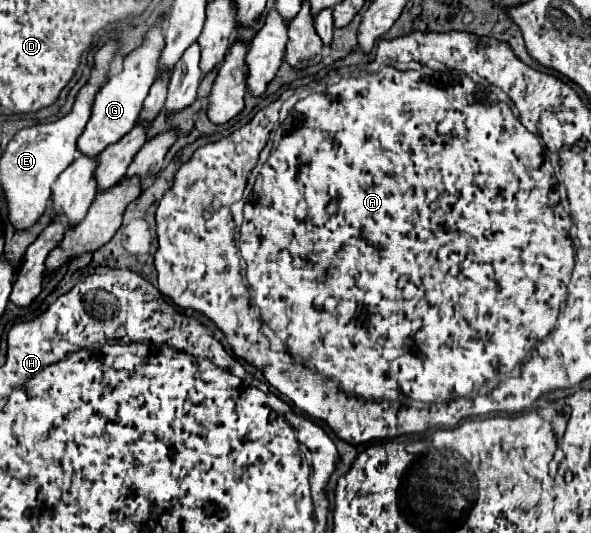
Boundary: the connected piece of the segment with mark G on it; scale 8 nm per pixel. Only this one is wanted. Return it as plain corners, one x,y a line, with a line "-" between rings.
160,18
156,22
156,26
148,32
144,44
124,58
122,72
108,78
108,82
96,94
94,104
92,104
92,116
90,116
84,132
76,140
80,154
84,154
88,158
96,158
106,146
118,142
124,134
128,134
132,130
132,126
136,126
136,116
142,108
144,98
148,96
148,88
156,80
156,60
160,58
160,48
164,46
164,26
166,26
166,18

